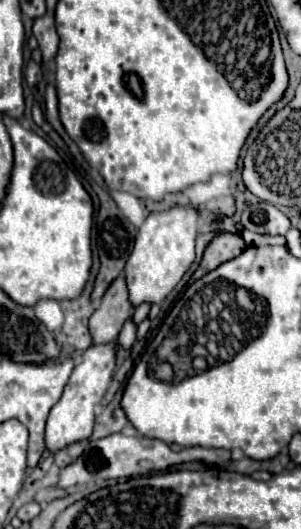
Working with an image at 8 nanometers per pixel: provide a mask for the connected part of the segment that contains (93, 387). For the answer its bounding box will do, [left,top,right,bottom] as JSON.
[44,346,114,452]

